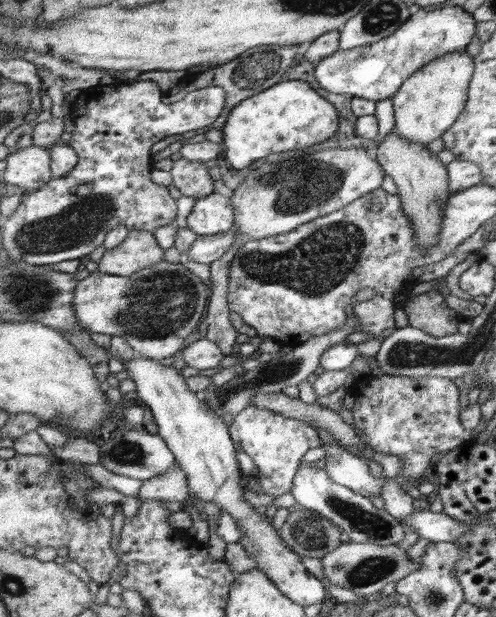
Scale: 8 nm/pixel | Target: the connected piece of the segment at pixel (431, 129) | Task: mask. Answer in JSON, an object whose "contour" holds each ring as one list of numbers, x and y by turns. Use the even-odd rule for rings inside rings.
{"contour":[[466,50,444,54,418,68,392,96,395,129,404,140,428,144,441,137,464,110,474,60]]}

